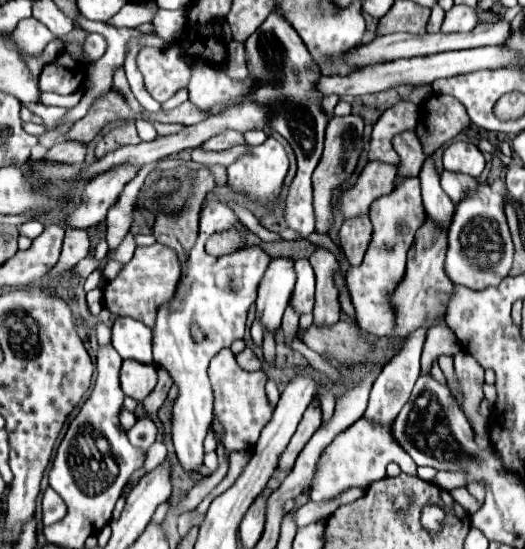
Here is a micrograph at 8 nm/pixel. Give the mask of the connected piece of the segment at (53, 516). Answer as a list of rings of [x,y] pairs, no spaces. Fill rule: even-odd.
[[[47,487],[43,493],[43,517],[41,517],[43,525],[57,523],[59,519],[63,519],[65,513],[67,513],[67,507],[63,499],[51,487]]]

